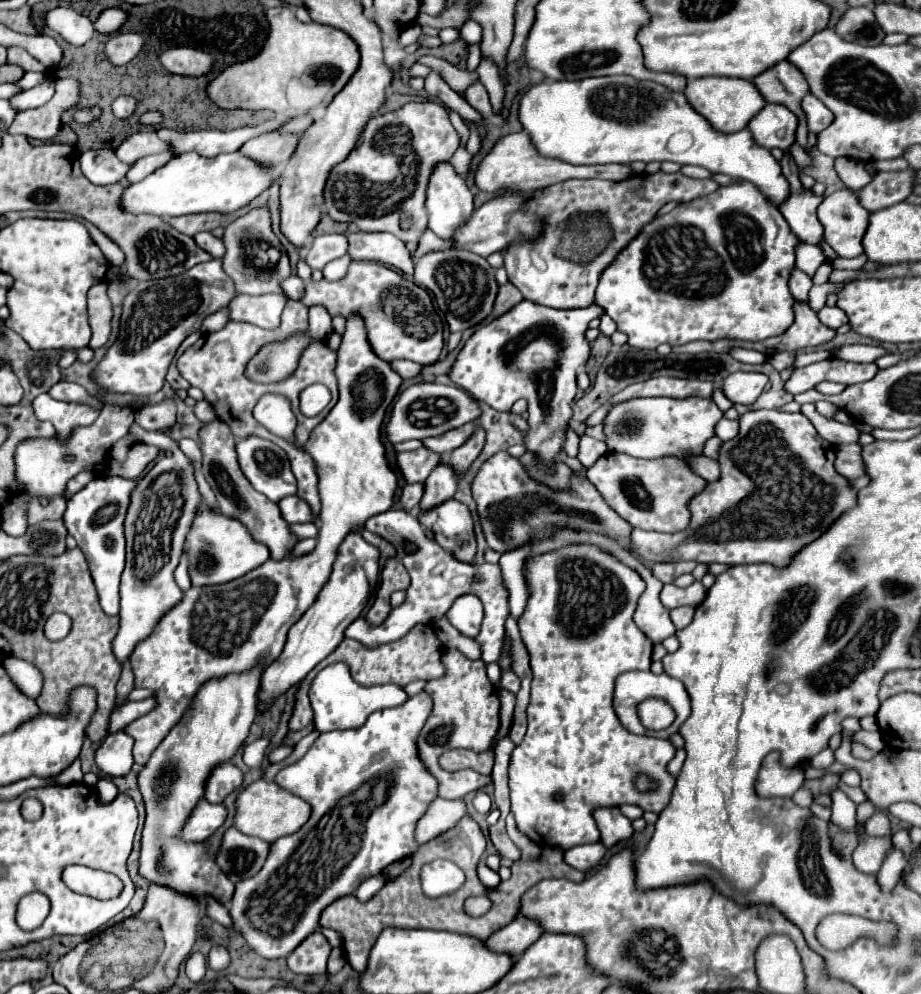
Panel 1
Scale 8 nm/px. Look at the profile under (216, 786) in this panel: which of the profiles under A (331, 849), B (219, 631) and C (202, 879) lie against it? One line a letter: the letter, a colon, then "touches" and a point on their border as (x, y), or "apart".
A: apart
B: apart
C: touches (210, 775)

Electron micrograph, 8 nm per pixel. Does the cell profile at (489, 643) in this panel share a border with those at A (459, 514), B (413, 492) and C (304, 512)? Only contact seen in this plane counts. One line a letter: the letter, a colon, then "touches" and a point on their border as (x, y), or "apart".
A: touches (449, 551)
B: touches (405, 510)
C: apart

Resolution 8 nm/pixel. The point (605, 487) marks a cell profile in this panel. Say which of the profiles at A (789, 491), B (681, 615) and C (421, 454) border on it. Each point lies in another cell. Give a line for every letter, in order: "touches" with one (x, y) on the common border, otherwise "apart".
A: touches (690, 511)
B: apart
C: apart

